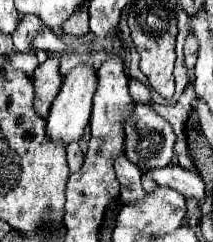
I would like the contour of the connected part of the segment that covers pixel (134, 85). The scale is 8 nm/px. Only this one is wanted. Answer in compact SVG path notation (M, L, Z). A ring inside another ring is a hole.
M129 80L129 92L131 92L135 102L145 102L147 104L151 100L149 88L143 82L139 82L139 80Z

